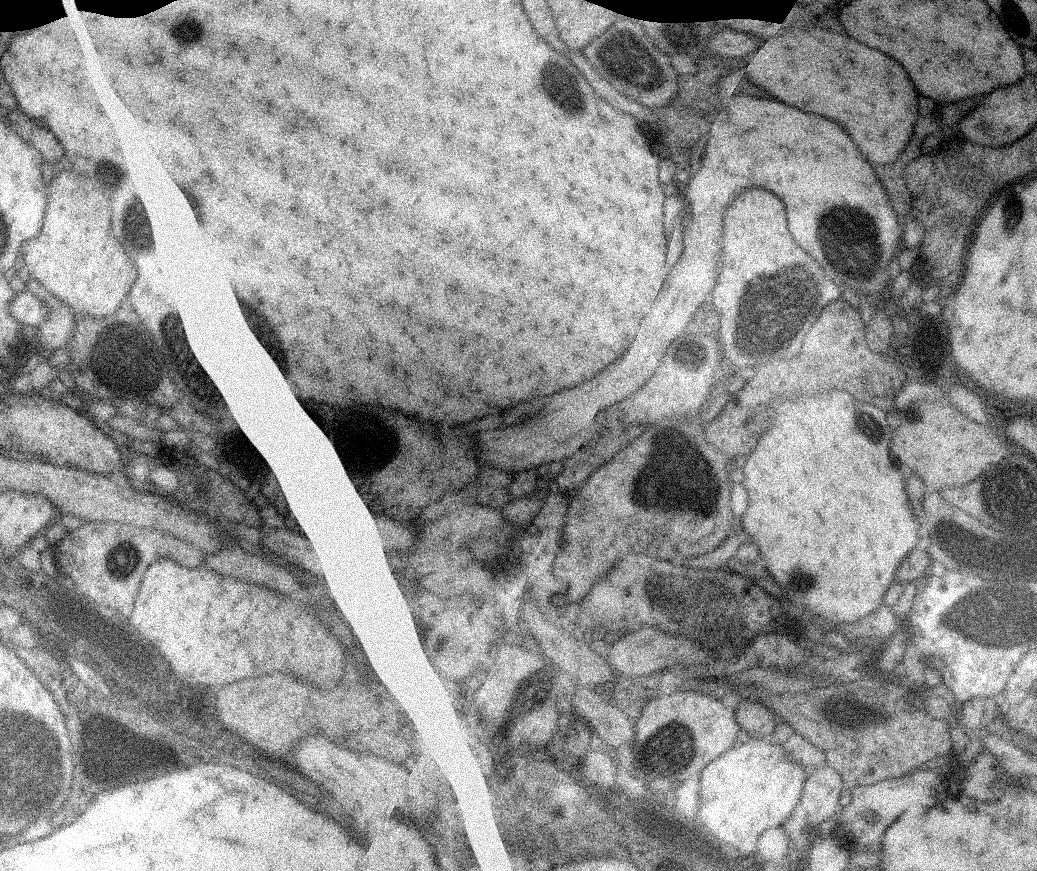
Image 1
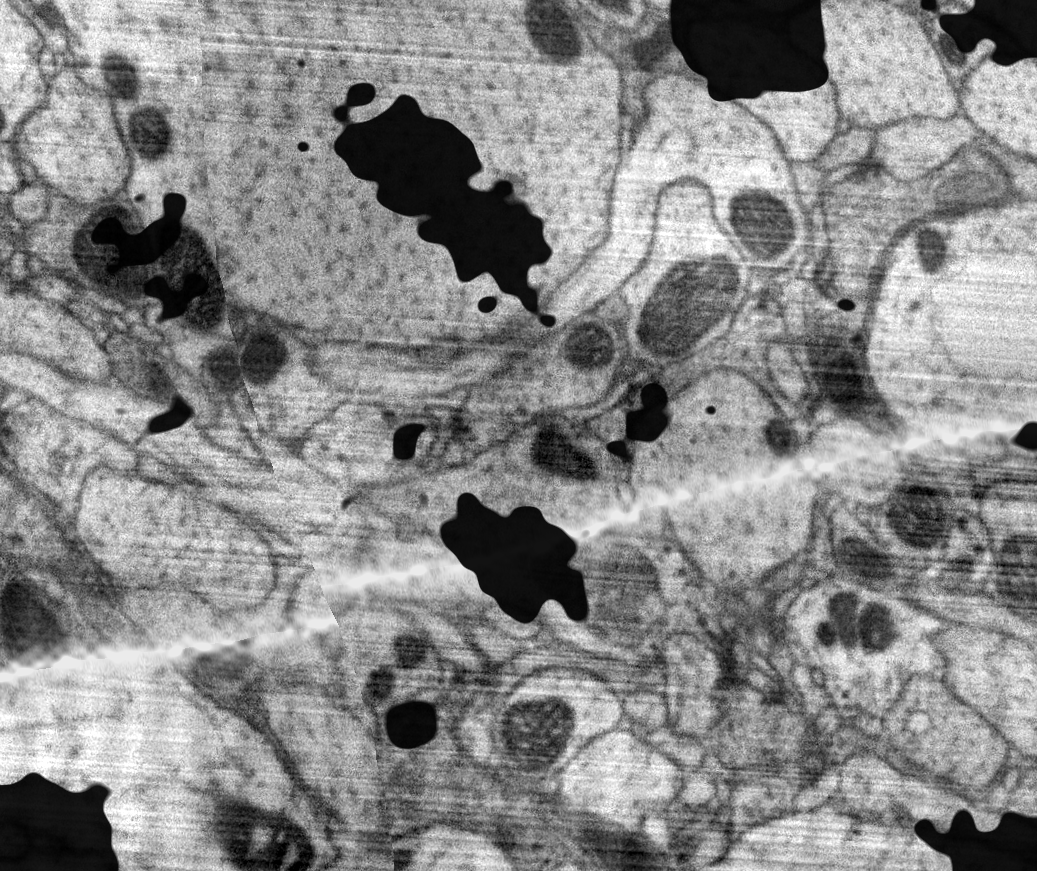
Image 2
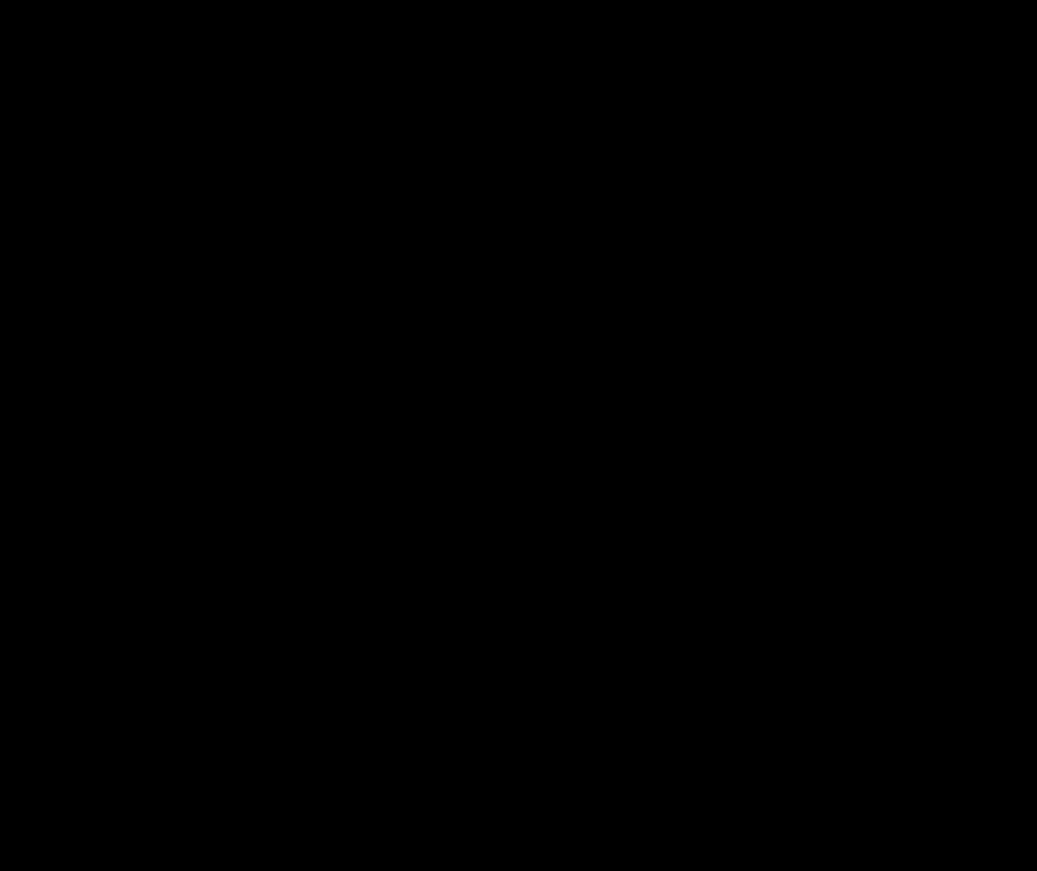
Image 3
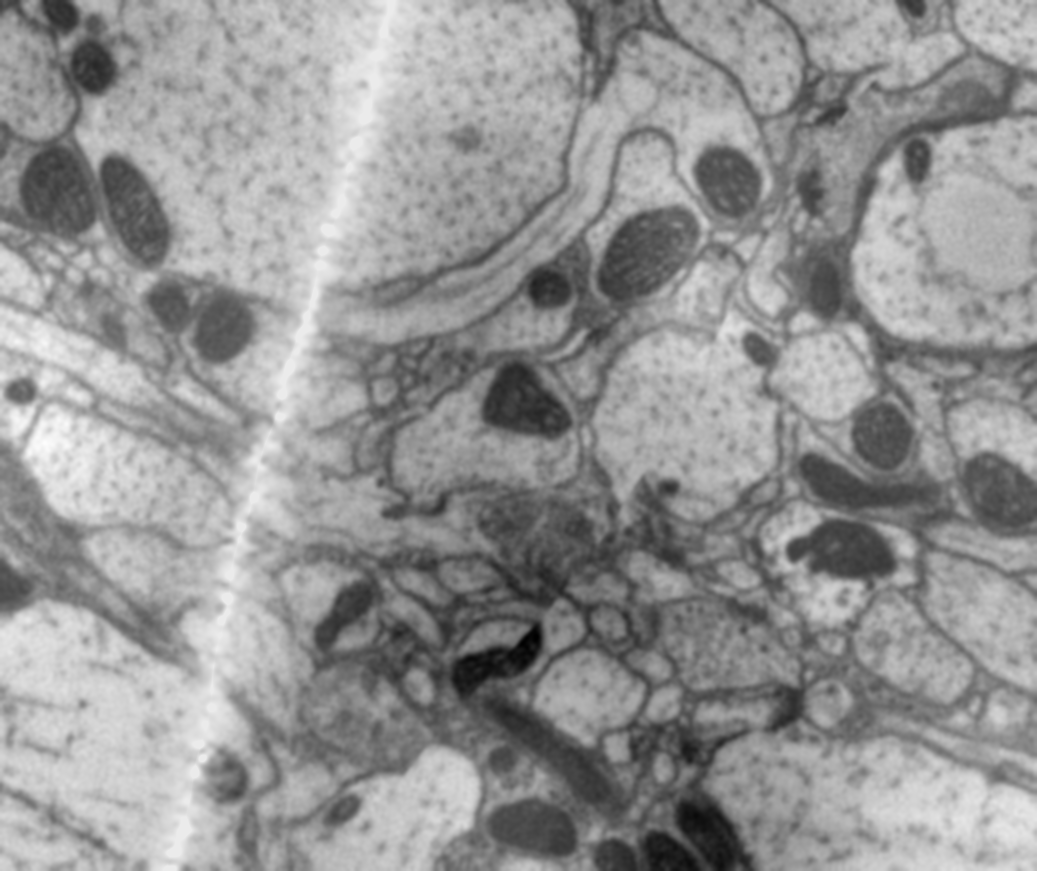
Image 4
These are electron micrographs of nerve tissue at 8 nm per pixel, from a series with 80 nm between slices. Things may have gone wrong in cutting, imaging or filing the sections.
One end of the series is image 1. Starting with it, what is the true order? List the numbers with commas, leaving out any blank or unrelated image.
1, 4, 2

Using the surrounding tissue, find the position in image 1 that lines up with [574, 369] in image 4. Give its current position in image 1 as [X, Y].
[719, 436]

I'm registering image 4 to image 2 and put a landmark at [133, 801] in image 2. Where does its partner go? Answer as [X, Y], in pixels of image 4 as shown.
[59, 748]

